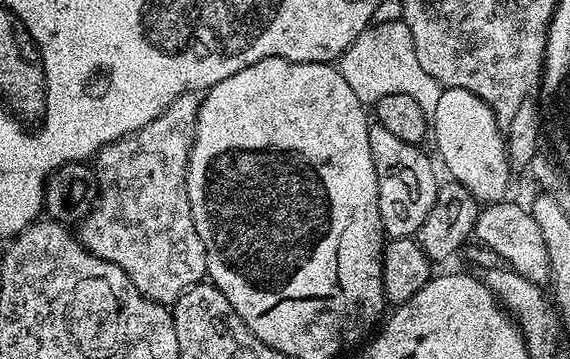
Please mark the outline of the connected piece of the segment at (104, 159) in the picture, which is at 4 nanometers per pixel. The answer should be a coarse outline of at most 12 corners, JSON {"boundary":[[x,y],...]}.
{"boundary":[[200,92],[100,149],[89,252],[166,307],[202,284]]}

